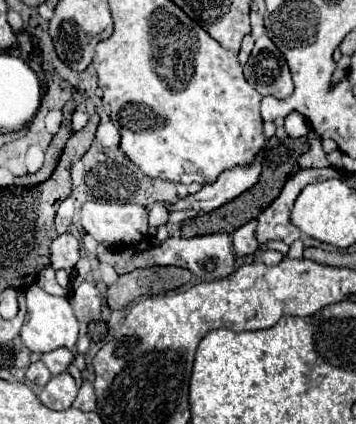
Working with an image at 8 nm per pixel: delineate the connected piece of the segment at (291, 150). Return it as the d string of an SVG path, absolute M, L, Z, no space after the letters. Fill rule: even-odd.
M272 137L266 141L266 147L264 147L264 159L262 159L262 173L260 173L260 179L254 187L250 187L248 191L244 191L242 195L238 195L236 199L228 201L226 205L218 207L216 211L212 213L198 213L190 223L186 223L182 227L182 237L196 237L196 235L206 235L206 233L234 233L238 227L242 227L244 223L248 223L250 219L258 217L278 195L280 195L280 189L282 185L288 181L290 175L294 175L294 171L298 169L296 167L296 159L308 149L308 141L306 137L300 137L300 139L278 139L278 137Z

